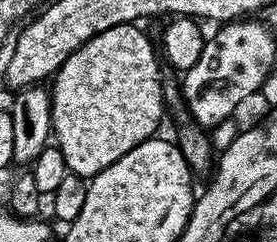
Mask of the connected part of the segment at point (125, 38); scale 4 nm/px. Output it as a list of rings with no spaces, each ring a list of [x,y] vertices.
[[[132,23],[101,31],[76,53],[69,55],[69,59],[65,59],[50,82],[53,141],[61,151],[68,170],[82,179],[96,177],[105,167],[117,163],[117,159],[121,159],[121,155],[125,155],[135,145],[148,141],[160,132],[159,120],[165,114],[165,106],[159,61],[155,58],[150,39],[139,28],[138,24]]]

